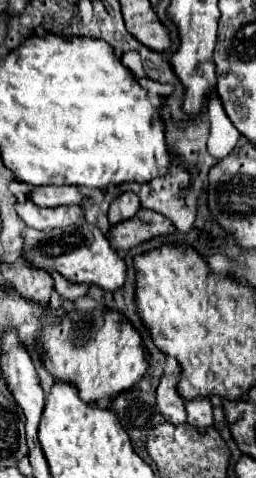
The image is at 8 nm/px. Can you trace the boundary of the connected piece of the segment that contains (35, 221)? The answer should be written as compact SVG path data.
M32 202L16 204L18 216L26 222L26 226L36 230L52 230L66 228L76 224L82 218L82 206L56 206L56 208L38 208Z

